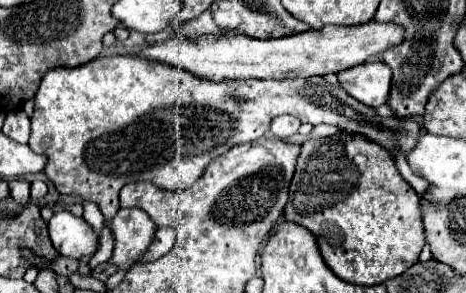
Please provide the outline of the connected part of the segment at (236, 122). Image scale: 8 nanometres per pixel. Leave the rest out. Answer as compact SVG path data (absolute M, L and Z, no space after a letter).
M109 56L91 60L79 68L49 70L35 94L35 114L31 117L31 150L47 154L45 174L61 194L79 194L87 202L95 202L105 220L119 210L119 190L125 184L145 180L163 190L179 192L197 182L203 170L231 146L251 144L267 134L275 116L293 114L301 122L335 124L349 132L365 134L369 140L387 150L401 146L407 154L419 140L421 128L413 120L381 118L371 108L355 102L339 86L331 86L325 78L291 78L291 80L199 80L185 70L161 66L139 56Z

